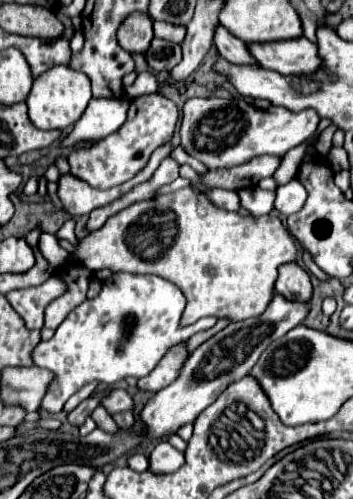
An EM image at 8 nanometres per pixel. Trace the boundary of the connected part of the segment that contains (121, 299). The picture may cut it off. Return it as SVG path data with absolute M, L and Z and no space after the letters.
M112 273L102 283L102 291L94 299L86 299L60 323L50 341L40 341L32 351L36 367L54 373L40 409L48 413L62 411L70 395L90 381L114 385L124 377L148 375L172 343L186 341L202 329L210 329L216 319L202 317L192 325L182 327L180 317L184 311L184 295L164 277L158 275L132 275Z

